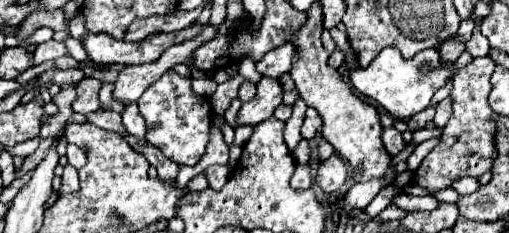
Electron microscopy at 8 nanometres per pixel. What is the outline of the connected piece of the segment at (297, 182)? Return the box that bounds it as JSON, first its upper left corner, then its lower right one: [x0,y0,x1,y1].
[294,165,312,189]

